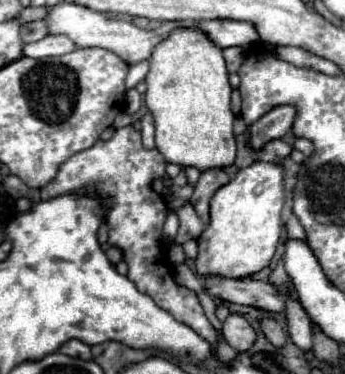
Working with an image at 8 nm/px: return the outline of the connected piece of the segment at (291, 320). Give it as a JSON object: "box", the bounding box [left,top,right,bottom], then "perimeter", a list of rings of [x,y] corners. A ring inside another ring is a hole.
{"box":[284,293,312,351],"perimeter":[[[284,293],[284,299],[286,299],[284,313],[286,313],[286,325],[288,325],[290,339],[300,349],[308,351],[312,347],[312,321],[308,319],[308,315],[302,309],[302,305],[298,303],[298,299],[290,297],[288,293]]]}

